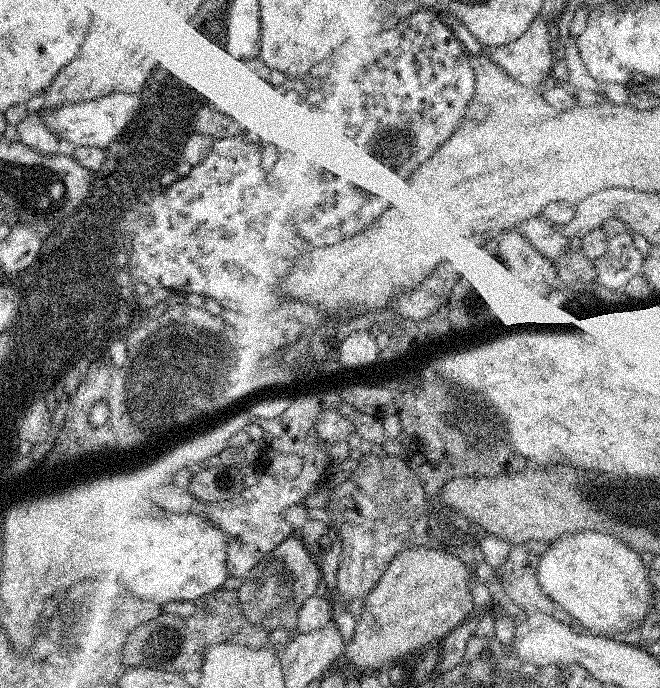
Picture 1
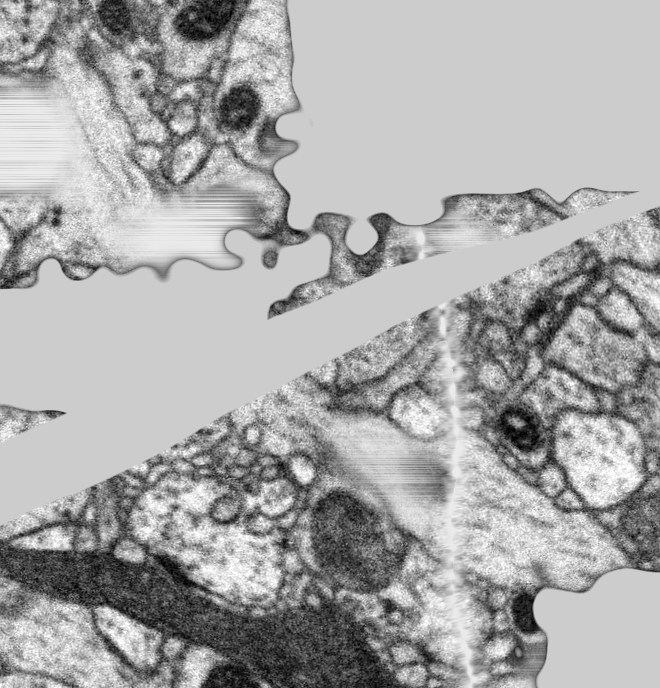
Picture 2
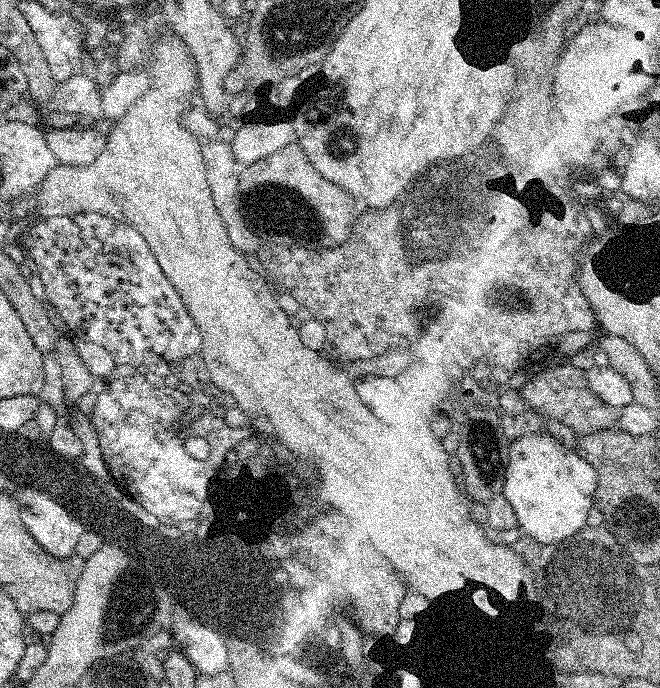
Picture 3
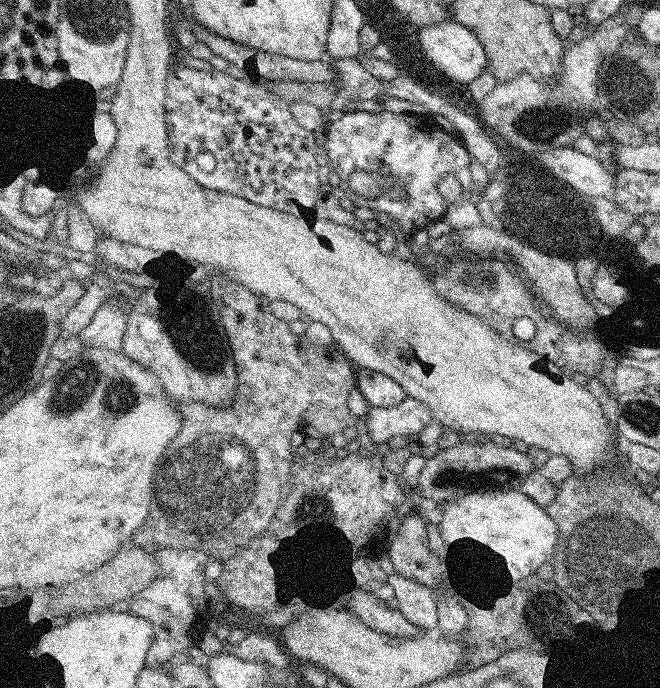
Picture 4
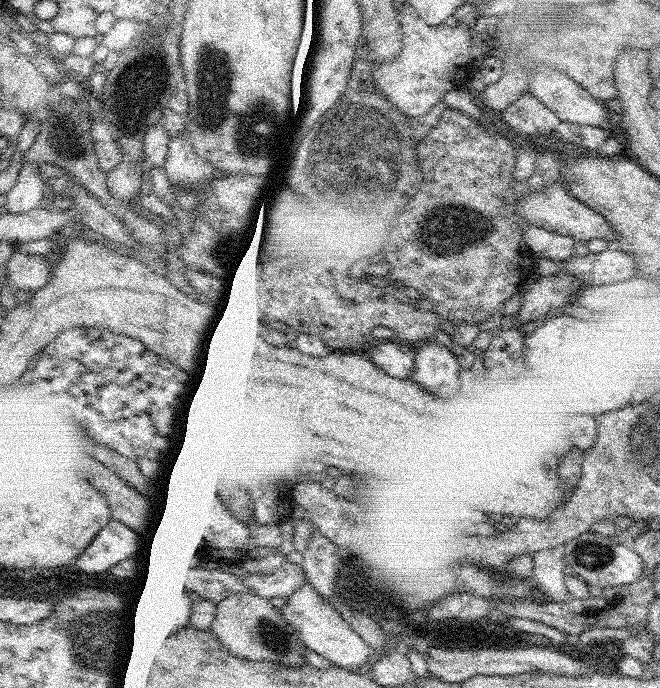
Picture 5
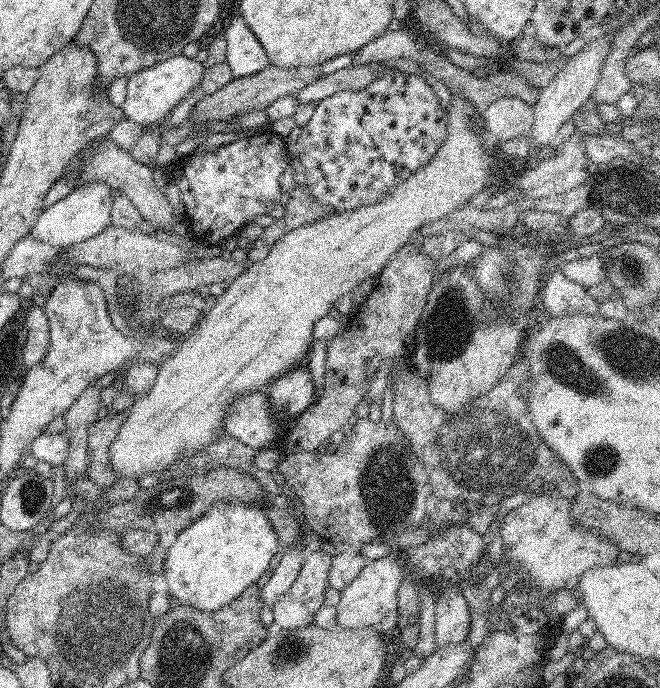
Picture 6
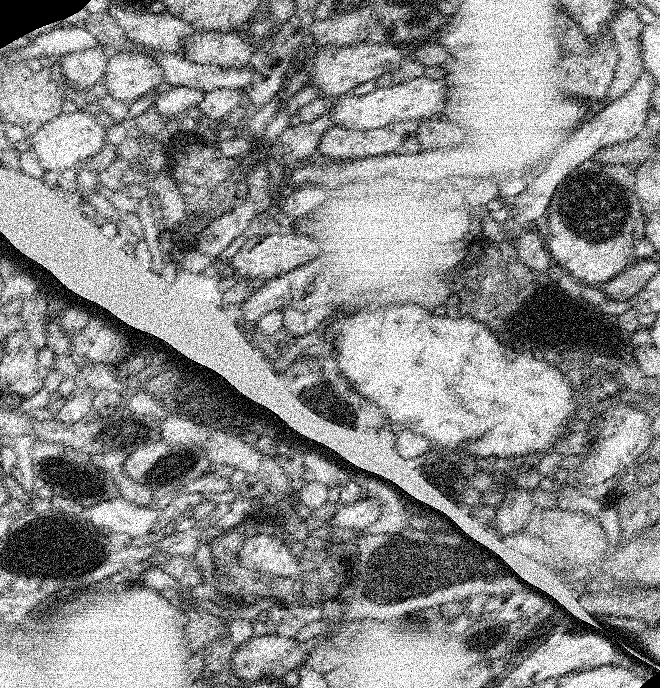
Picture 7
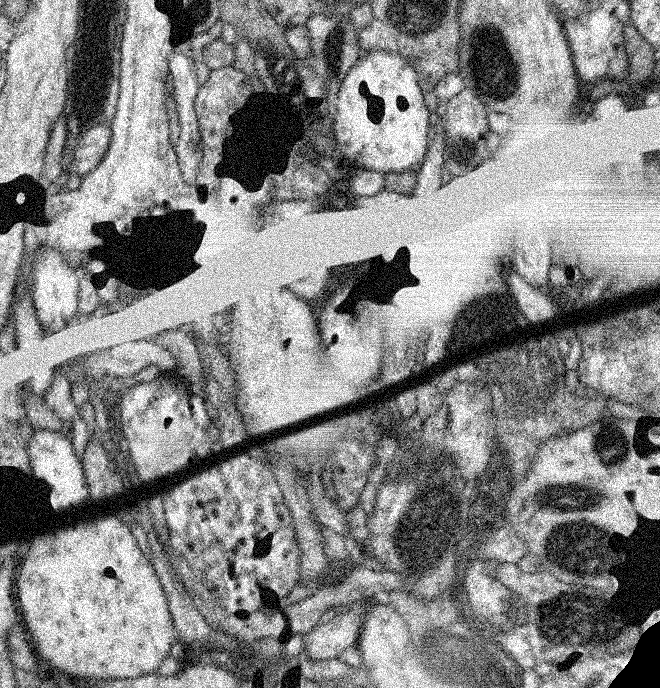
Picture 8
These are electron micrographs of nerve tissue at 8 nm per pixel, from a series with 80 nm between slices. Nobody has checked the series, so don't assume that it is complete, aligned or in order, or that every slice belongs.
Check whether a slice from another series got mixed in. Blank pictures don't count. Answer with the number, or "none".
7

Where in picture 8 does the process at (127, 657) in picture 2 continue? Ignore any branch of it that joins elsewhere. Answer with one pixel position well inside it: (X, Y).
(61, 481)

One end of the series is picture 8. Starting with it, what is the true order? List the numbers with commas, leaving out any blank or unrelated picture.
8, 6, 5, 4, 3, 2, 1

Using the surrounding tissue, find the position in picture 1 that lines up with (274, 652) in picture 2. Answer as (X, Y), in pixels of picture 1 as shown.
(84, 256)

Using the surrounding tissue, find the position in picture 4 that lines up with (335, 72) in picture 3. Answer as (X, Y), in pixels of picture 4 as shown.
(53, 391)

